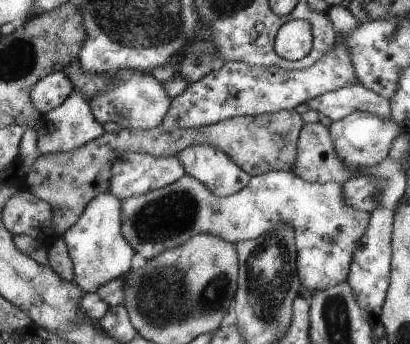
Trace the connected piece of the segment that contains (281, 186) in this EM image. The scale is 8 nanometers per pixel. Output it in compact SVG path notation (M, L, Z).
M271 170L251 176L249 183L235 194L217 197L192 175L183 175L165 187L147 191L143 195L134 195L122 199L122 232L131 247L150 260L162 251L181 246L197 234L211 234L237 243L258 238L279 225L291 225L294 229L298 251L298 274L300 284L310 292L324 290L348 278L351 260L360 237L367 231L371 212L357 211L343 203L343 190L340 183L308 182L292 171Z

